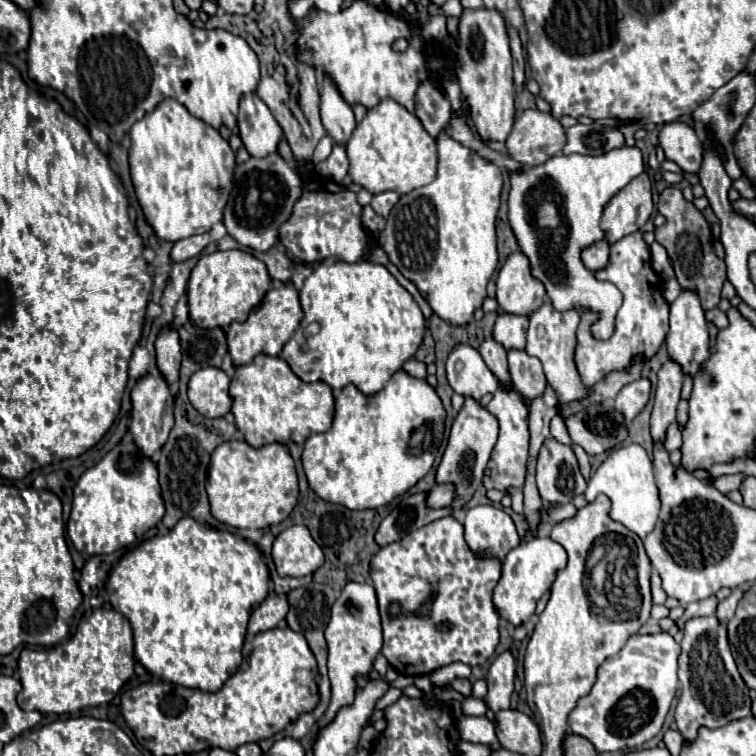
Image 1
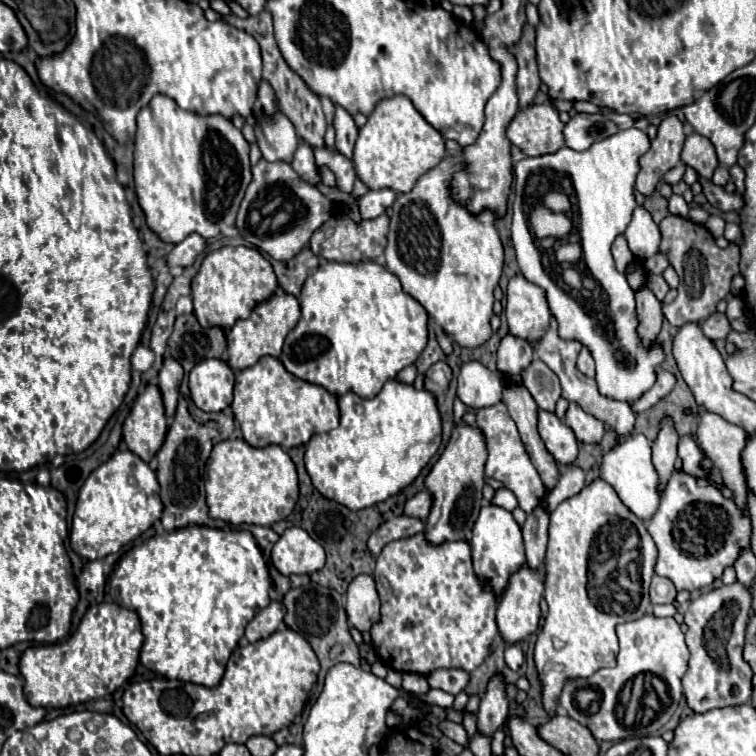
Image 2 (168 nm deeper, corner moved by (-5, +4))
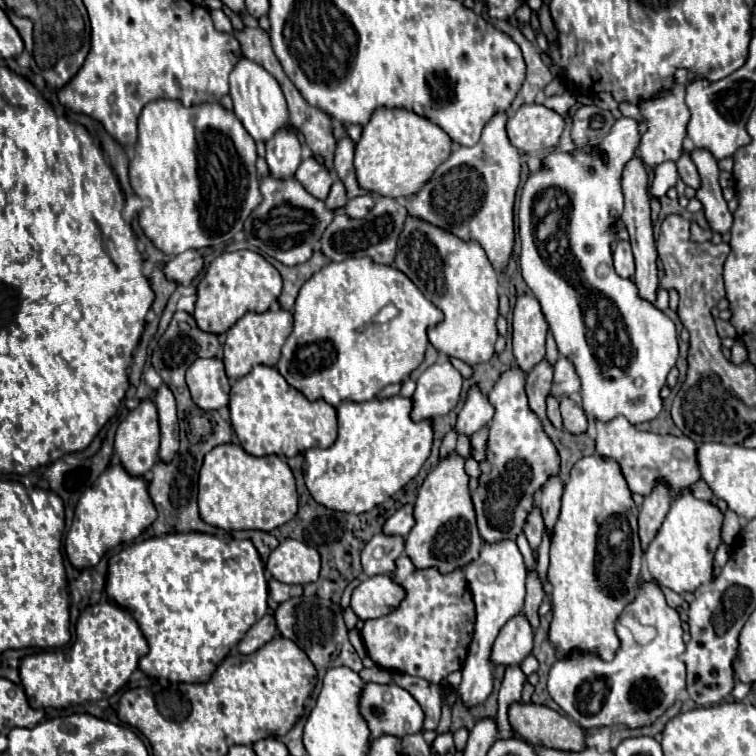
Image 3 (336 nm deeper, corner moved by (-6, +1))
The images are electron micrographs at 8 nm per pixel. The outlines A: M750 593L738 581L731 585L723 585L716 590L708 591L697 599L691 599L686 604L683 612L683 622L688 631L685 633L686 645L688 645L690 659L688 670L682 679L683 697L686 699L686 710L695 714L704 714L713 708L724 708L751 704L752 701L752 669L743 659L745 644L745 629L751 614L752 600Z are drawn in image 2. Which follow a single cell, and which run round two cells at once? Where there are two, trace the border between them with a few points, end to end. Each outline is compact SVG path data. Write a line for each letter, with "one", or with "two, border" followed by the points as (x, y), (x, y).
A: one

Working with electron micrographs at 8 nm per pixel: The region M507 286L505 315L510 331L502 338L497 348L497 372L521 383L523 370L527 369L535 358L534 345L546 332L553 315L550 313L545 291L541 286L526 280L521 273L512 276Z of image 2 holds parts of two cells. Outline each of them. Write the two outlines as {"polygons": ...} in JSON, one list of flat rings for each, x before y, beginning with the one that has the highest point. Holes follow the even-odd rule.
{"polygons":[[[521,273,512,276,507,286,505,315,509,334,525,338,525,341,535,345,553,317,546,293]],[[506,334,497,348,497,372,521,383,523,370,535,358,534,345,525,338]]]}

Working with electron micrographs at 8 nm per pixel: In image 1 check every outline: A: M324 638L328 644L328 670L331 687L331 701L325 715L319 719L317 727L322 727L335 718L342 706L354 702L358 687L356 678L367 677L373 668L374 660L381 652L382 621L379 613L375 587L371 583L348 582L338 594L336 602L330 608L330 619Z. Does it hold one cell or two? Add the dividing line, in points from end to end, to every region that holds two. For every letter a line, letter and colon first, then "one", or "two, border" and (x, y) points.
A: one

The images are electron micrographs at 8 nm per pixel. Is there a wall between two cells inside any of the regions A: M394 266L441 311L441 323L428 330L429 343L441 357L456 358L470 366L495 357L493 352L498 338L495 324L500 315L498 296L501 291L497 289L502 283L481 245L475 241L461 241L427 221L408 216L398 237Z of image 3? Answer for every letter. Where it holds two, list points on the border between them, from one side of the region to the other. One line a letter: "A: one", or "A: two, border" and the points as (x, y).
A: one

